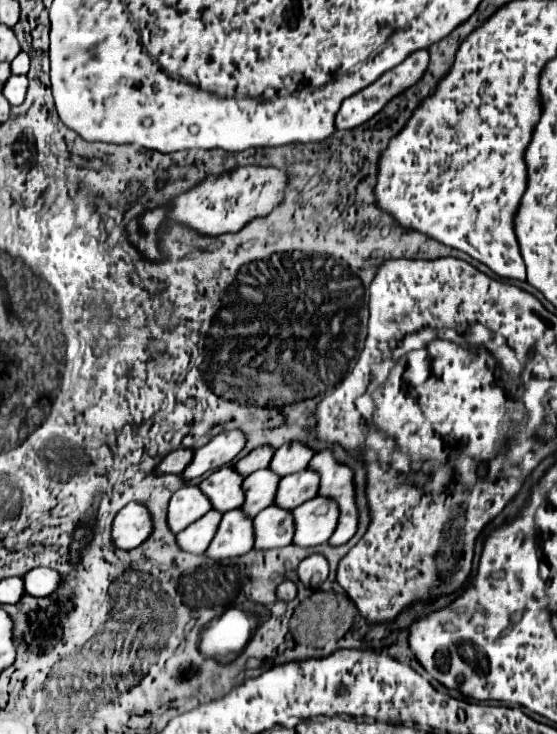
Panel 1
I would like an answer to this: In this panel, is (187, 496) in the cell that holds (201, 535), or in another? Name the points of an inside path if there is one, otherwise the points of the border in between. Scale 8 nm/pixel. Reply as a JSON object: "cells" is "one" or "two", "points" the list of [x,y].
{"cells":"two","points":[[175,534],[180,533],[188,525],[191,525],[194,521],[208,513],[208,511],[212,510]]}

